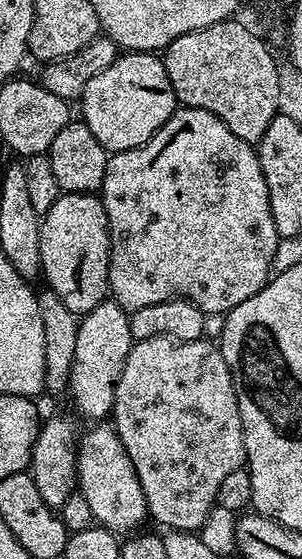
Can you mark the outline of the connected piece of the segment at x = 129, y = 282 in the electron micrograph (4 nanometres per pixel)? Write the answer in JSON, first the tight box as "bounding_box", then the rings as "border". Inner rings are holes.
{"bounding_box":[99,108,277,314],"border":[[[178,108],[176,113],[147,139],[139,147],[131,151],[112,154],[106,163],[106,175],[103,177],[99,196],[103,207],[107,211],[107,223],[109,224],[109,291],[112,300],[116,301],[129,313],[139,311],[139,307],[152,307],[154,303],[163,303],[174,299],[184,299],[195,307],[199,307],[202,313],[226,314],[230,313],[243,299],[251,299],[269,282],[274,272],[273,260],[277,250],[277,228],[271,219],[271,199],[267,195],[267,179],[263,175],[263,167],[257,158],[257,150],[248,145],[239,135],[235,135],[223,123],[223,119],[216,117],[211,111],[202,109]]]}

